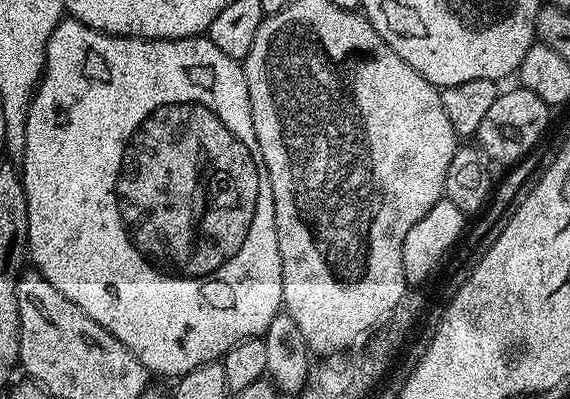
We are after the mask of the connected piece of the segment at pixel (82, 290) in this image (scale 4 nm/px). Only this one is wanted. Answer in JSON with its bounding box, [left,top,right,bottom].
[21,18,283,378]

